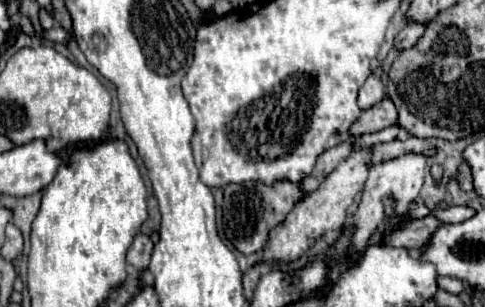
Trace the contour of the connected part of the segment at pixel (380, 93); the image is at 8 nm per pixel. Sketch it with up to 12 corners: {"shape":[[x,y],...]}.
{"shape":[[370,75],[358,91],[358,107],[368,109],[386,95],[384,83]]}

